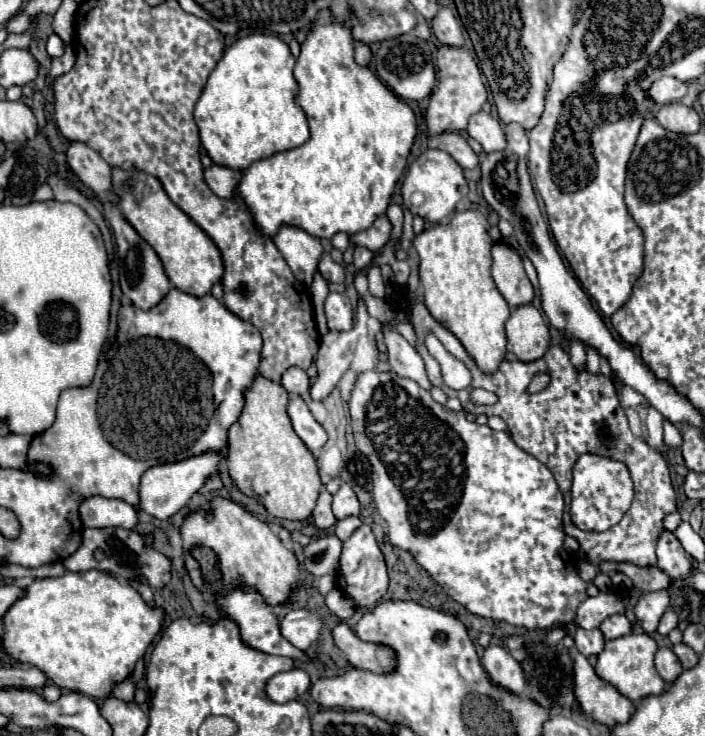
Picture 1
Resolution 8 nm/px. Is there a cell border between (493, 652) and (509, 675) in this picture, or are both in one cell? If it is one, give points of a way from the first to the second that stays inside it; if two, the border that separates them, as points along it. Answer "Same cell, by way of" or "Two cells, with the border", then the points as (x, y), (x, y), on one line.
Same cell, by way of (506, 666)

